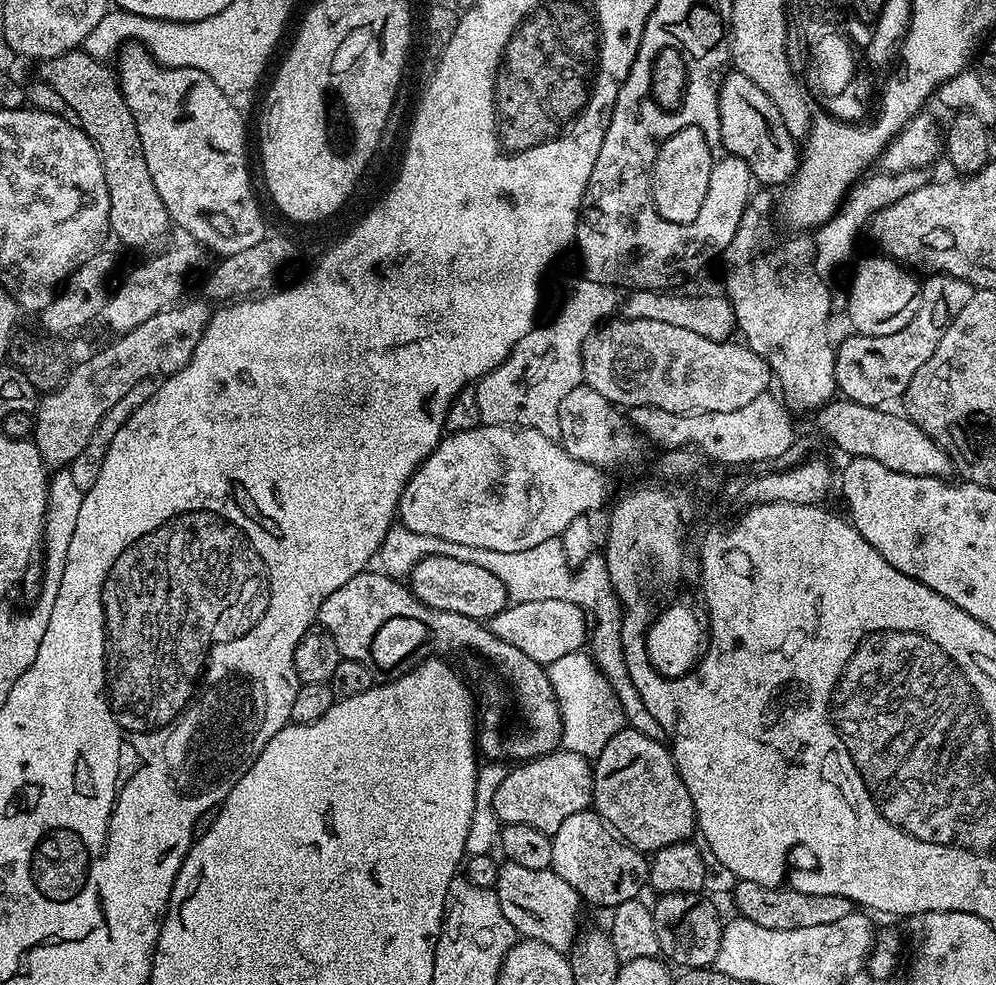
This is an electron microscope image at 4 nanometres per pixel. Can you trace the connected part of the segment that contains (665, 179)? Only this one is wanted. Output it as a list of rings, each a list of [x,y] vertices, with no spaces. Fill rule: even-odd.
[[[688,120],[688,124],[680,124],[680,128],[672,128],[668,139],[660,144],[651,170],[651,196],[655,208],[662,218],[679,224],[694,221],[702,206],[706,194],[712,184],[714,150],[706,142],[708,132],[696,124],[696,120]]]

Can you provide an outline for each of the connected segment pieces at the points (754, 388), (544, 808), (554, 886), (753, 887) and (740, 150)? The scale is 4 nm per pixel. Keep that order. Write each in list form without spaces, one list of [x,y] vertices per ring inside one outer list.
[[[612,318],[607,322],[601,323],[600,327],[589,336],[584,344],[584,357],[582,366],[584,367],[584,384],[589,388],[598,390],[602,398],[606,398],[612,404],[619,406],[624,410],[631,410],[636,407],[658,407],[664,411],[672,411],[679,416],[691,414],[693,412],[729,412],[730,410],[742,410],[742,406],[754,402],[754,398],[765,395],[769,391],[768,383],[771,385],[774,380],[772,367],[764,361],[761,356],[754,354],[747,343],[732,344],[728,340],[712,341],[710,338],[704,338],[702,334],[696,334],[692,330],[682,329],[681,326],[672,326],[668,322],[658,320],[630,320],[625,318]]]
[[[565,750],[548,752],[533,760],[509,767],[494,795],[494,813],[501,825],[525,824],[549,834],[558,830],[570,814],[589,811],[592,803],[592,770],[590,760],[582,754]]]
[[[504,862],[500,864],[494,891],[498,906],[502,906],[502,914],[506,914],[506,922],[510,922],[510,926],[514,926],[523,939],[541,940],[546,942],[546,946],[554,946],[554,950],[565,954],[571,952],[572,944],[582,928],[582,901],[570,882],[558,878],[551,868],[530,870],[527,866]]]
[[[737,880],[730,899],[736,903],[736,908],[740,911],[737,913],[743,919],[754,922],[757,926],[766,926],[766,930],[802,930],[809,926],[830,926],[830,922],[838,922],[854,911],[852,901],[838,894],[802,894],[787,886],[771,888],[749,880]]]
[[[735,70],[725,71],[718,94],[718,119],[721,122],[723,151],[742,158],[757,185],[784,186],[795,176],[801,158],[797,141],[790,130],[786,130],[786,122],[782,122],[778,106],[774,106],[774,102],[770,102],[770,98],[766,98],[766,94],[762,94],[762,90],[758,90],[754,82],[746,78],[746,74]]]

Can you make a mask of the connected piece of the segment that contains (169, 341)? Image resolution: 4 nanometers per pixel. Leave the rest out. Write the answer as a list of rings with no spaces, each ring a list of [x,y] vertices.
[[[203,299],[189,304],[177,303],[171,308],[146,318],[142,326],[115,337],[113,344],[93,354],[89,360],[71,369],[57,388],[37,403],[34,413],[34,442],[44,463],[60,470],[70,466],[90,442],[98,422],[138,382],[173,376],[194,354],[198,342],[208,325],[210,308]]]

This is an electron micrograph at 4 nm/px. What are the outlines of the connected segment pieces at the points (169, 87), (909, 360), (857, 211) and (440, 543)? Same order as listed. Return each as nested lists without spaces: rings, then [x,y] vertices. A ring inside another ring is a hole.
[[[126,43],[120,48],[118,61],[120,60],[120,72],[118,68],[118,79],[120,81],[120,93],[124,95],[126,106],[130,106],[130,114],[134,114],[134,122],[138,126],[138,134],[142,138],[142,154],[146,154],[146,166],[150,169],[150,178],[154,178],[154,187],[158,190],[158,198],[168,211],[168,219],[173,225],[176,224],[184,232],[189,232],[191,239],[195,243],[201,244],[209,253],[217,252],[217,257],[241,253],[250,246],[255,246],[262,242],[266,236],[264,230],[264,216],[260,213],[260,204],[256,201],[256,196],[252,193],[252,176],[248,173],[248,136],[246,126],[239,110],[234,106],[229,93],[224,92],[208,74],[202,70],[194,70],[193,67],[166,68],[148,52],[140,43]],[[211,216],[220,216],[220,232],[216,229],[216,224],[211,220]]]
[[[932,274],[927,278],[929,280],[925,279],[920,286],[918,314],[914,314],[914,318],[910,318],[910,322],[902,330],[885,336],[851,334],[852,336],[846,337],[841,344],[838,344],[836,386],[847,399],[853,400],[857,406],[879,408],[891,405],[888,404],[891,400],[899,401],[910,386],[910,378],[914,378],[914,374],[918,374],[918,369],[926,366],[930,354],[938,350],[938,342],[942,342],[942,334],[950,326],[950,322],[954,322],[954,318],[958,318],[958,313],[966,307],[966,302],[970,302],[974,289],[965,280],[954,280],[947,274]]]
[[[911,168],[905,172],[893,172],[891,174],[879,174],[861,179],[855,185],[854,191],[845,199],[841,209],[815,233],[816,254],[814,257],[814,268],[821,277],[829,278],[836,272],[839,264],[853,263],[852,251],[856,248],[856,243],[860,240],[860,227],[867,225],[877,212],[882,211],[886,206],[890,206],[898,198],[921,188],[929,183],[930,176],[924,168]]]
[[[394,526],[386,534],[378,553],[378,564],[384,575],[393,578],[404,578],[412,571],[412,567],[427,556],[445,556],[458,558],[458,562],[474,562],[474,566],[483,566],[491,570],[508,590],[509,597],[515,603],[534,602],[546,598],[558,598],[566,602],[574,602],[585,609],[594,623],[590,628],[590,655],[602,674],[609,680],[624,711],[627,727],[638,730],[655,740],[664,740],[662,726],[650,710],[646,710],[646,702],[642,702],[642,694],[638,694],[638,686],[630,682],[630,670],[626,670],[626,654],[622,654],[622,626],[624,625],[624,609],[612,585],[608,573],[608,561],[603,555],[594,554],[586,558],[586,562],[575,570],[569,564],[564,553],[563,539],[557,538],[541,542],[530,550],[502,553],[497,550],[479,549],[473,546],[459,545],[446,541],[445,538],[430,537],[415,533],[403,526]]]

